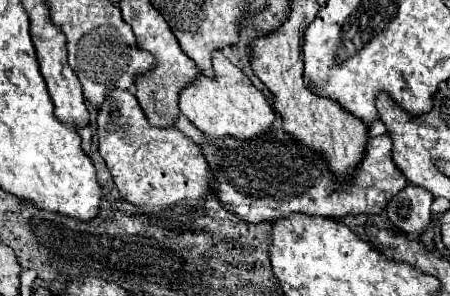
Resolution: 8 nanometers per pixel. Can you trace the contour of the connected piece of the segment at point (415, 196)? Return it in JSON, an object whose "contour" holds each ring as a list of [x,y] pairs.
{"contour":[[[405,185],[403,191],[393,197],[385,211],[395,229],[407,235],[421,235],[431,223],[431,203],[433,195],[417,185]]]}

